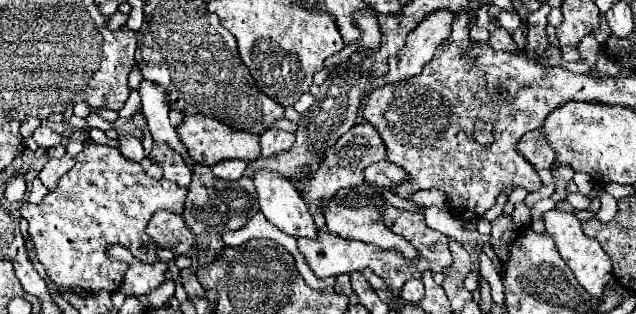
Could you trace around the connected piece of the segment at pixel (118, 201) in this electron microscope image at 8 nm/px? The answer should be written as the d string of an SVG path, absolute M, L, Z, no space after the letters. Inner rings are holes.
M86 141L76 157L76 165L58 179L56 189L38 205L24 201L20 205L20 215L30 225L28 233L38 261L58 287L80 287L86 293L106 289L112 293L120 287L128 263L106 259L106 245L120 243L126 245L138 261L158 261L158 245L146 235L146 225L152 213L160 209L182 213L184 199L186 187L178 187L166 179L150 179L140 163L126 161L116 147ZM142 243L150 249L144 257L140 253Z

